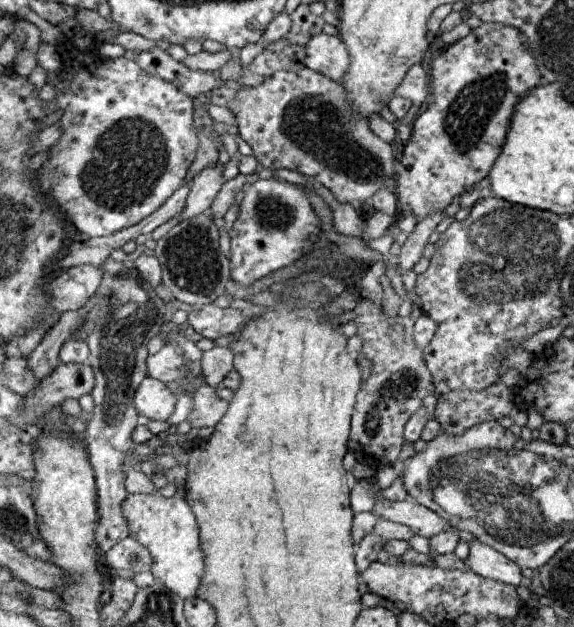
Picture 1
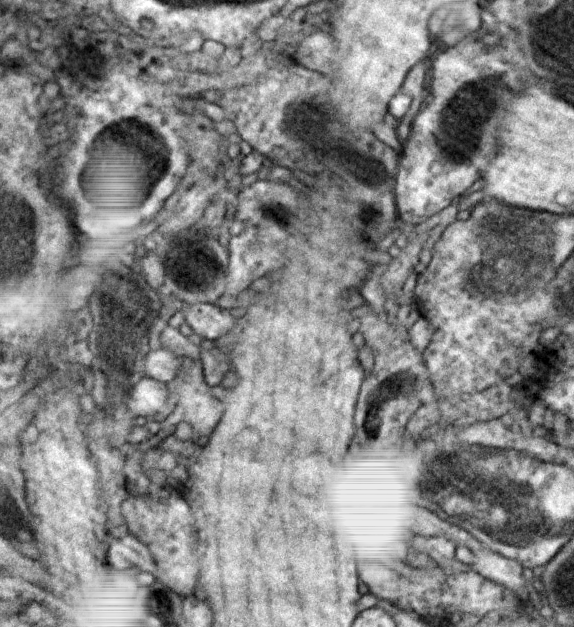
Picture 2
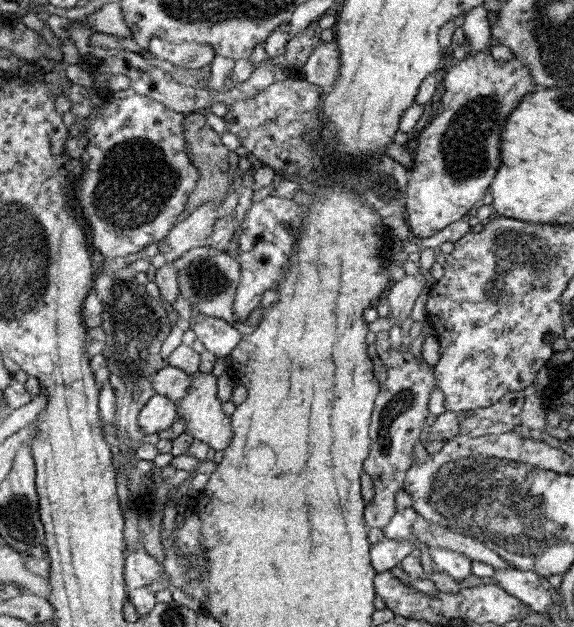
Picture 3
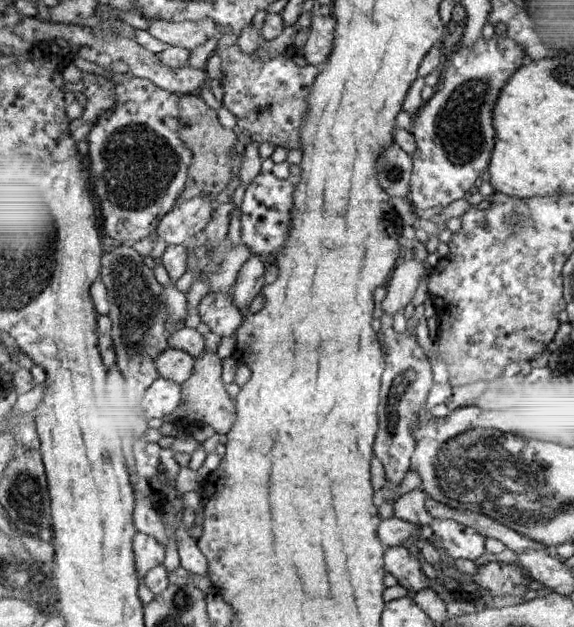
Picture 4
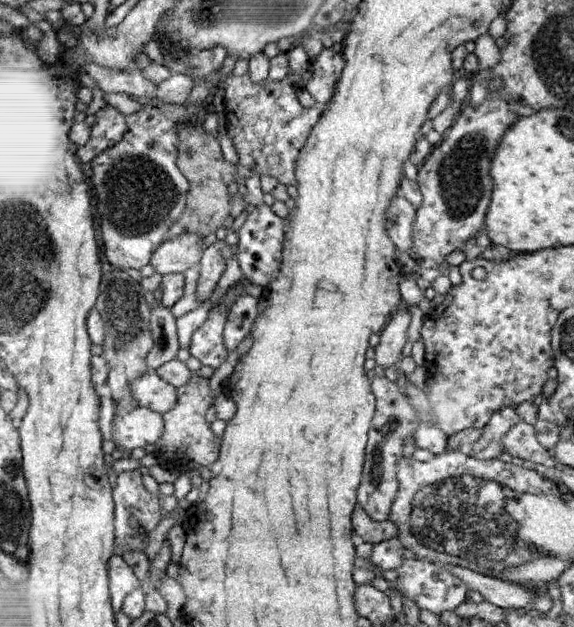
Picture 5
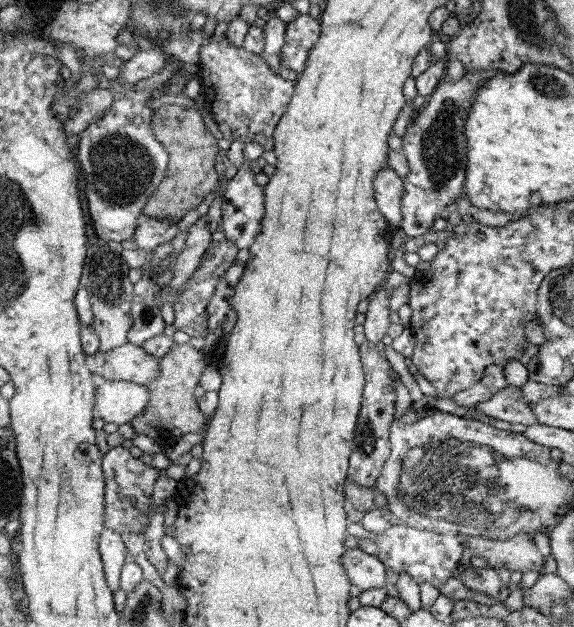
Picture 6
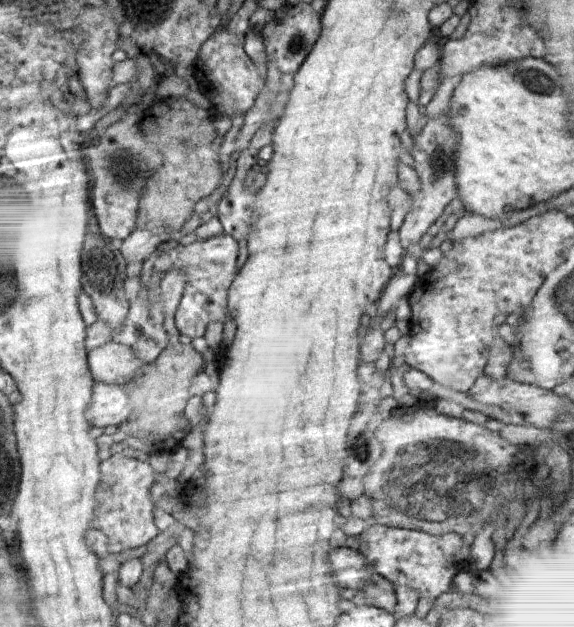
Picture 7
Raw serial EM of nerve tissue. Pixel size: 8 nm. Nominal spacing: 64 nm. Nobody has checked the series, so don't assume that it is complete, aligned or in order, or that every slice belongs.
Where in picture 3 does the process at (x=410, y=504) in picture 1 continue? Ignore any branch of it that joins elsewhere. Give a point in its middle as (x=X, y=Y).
(x=433, y=535)

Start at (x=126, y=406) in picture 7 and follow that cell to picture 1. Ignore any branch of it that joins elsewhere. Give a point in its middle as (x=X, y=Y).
(x=155, y=401)

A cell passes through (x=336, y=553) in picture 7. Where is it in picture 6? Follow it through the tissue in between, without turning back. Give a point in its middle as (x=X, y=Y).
(x=366, y=572)

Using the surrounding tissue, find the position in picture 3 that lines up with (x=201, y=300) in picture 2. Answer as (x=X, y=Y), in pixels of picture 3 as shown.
(x=214, y=316)

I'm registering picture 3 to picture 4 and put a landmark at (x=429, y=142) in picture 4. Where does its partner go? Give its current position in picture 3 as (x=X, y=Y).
(x=426, y=166)

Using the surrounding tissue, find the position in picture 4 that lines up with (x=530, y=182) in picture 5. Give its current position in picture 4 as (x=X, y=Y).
(x=526, y=129)

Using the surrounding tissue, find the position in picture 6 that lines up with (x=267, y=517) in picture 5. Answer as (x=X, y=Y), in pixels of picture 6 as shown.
(x=260, y=486)

